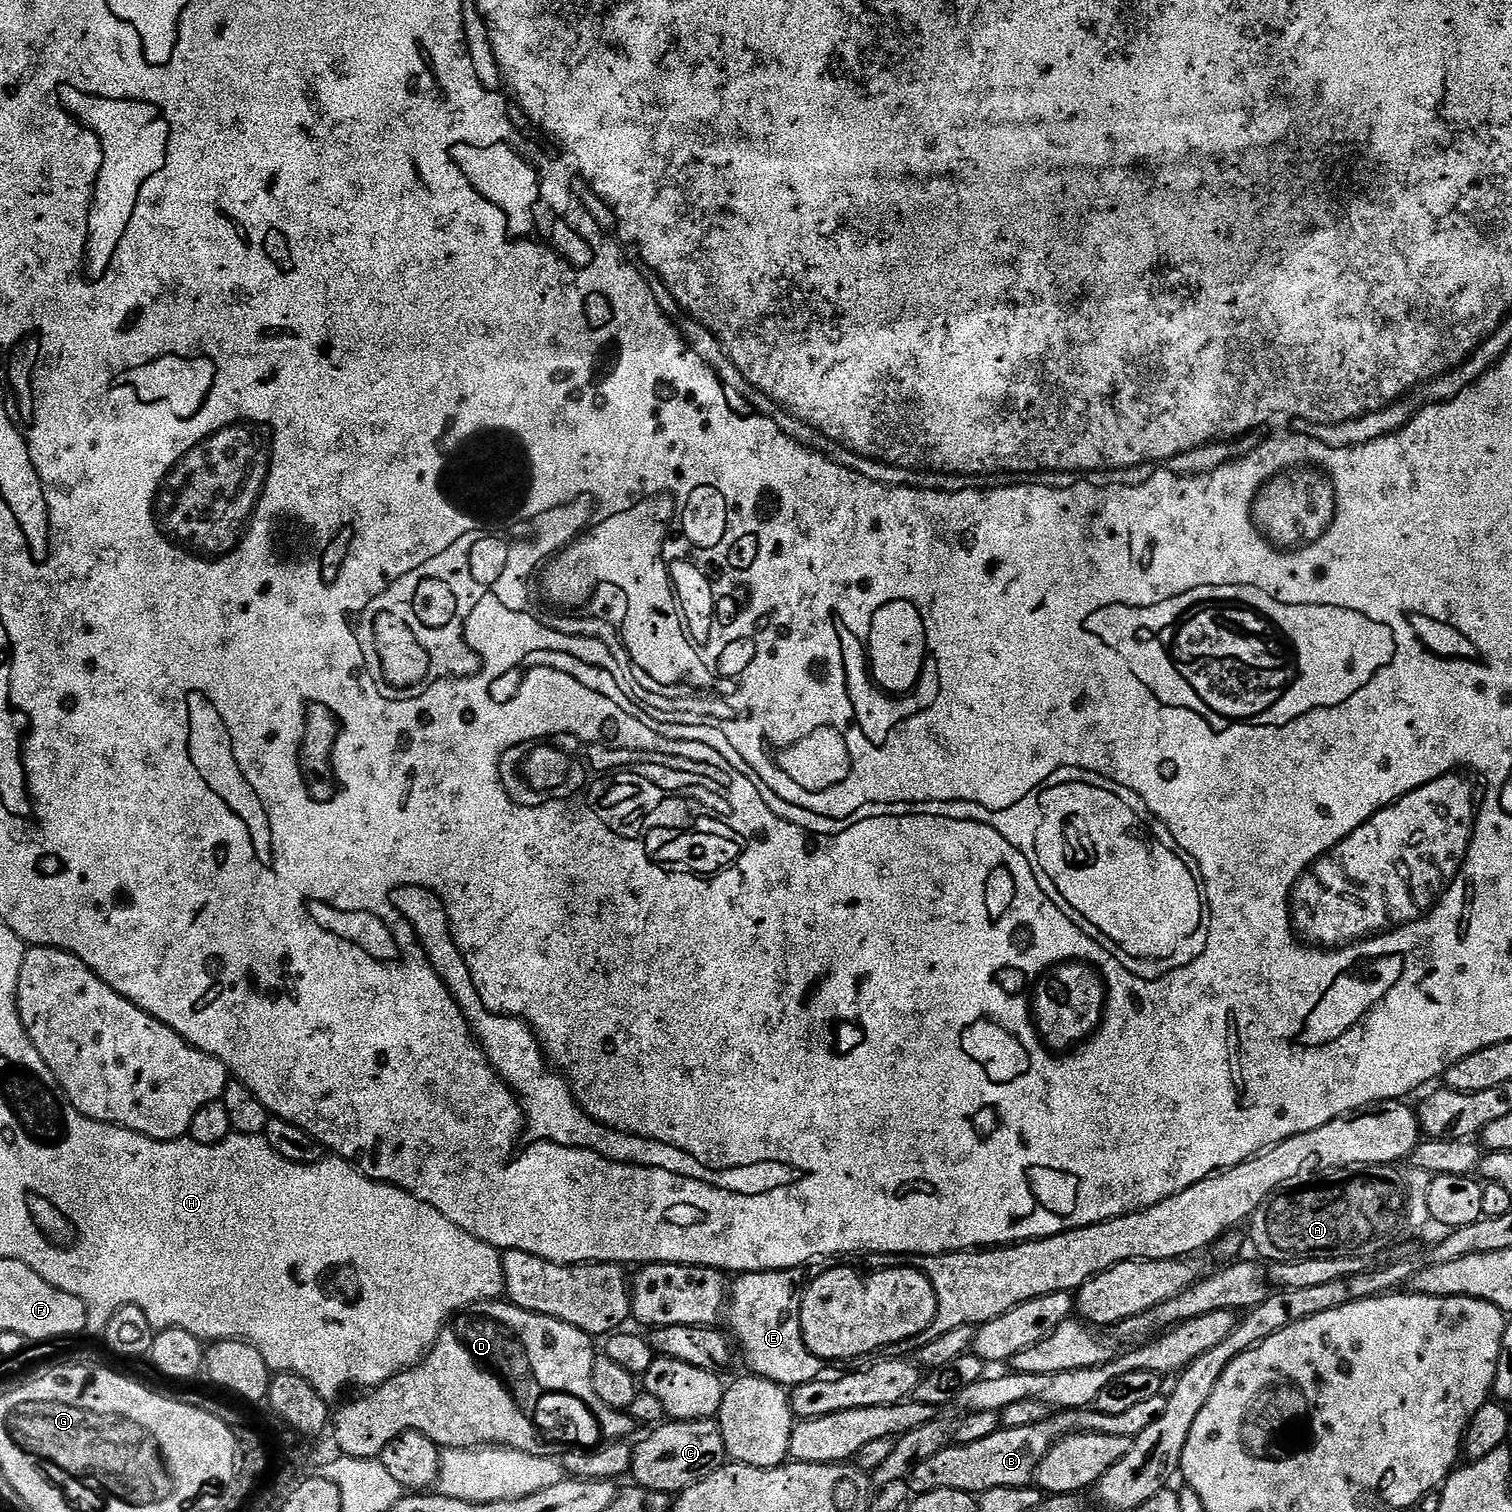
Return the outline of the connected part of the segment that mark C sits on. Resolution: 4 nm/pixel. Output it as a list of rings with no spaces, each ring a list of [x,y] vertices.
[[[715,1419],[710,1420],[673,1420],[665,1422],[649,1431],[648,1437],[632,1450],[631,1479],[635,1483],[650,1490],[679,1494],[690,1486],[702,1482],[710,1474],[717,1472],[724,1465],[727,1457],[726,1446],[723,1444],[722,1430]]]

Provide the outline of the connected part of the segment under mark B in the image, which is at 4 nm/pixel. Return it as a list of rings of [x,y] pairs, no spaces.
[[[1161,1394],[1141,1402],[1139,1406],[1133,1406],[1131,1410],[1125,1410],[1122,1414],[1102,1414],[1095,1410],[1060,1410],[1034,1426],[1001,1427],[1000,1431],[990,1434],[990,1438],[982,1438],[982,1442],[956,1442],[943,1448],[938,1454],[921,1460],[906,1484],[913,1488],[916,1496],[924,1496],[934,1490],[962,1490],[979,1494],[994,1490],[994,1486],[1026,1488],[1035,1481],[1036,1471],[1044,1455],[1062,1437],[1073,1436],[1075,1432],[1093,1432],[1135,1438],[1166,1414],[1167,1405],[1167,1395]]]

